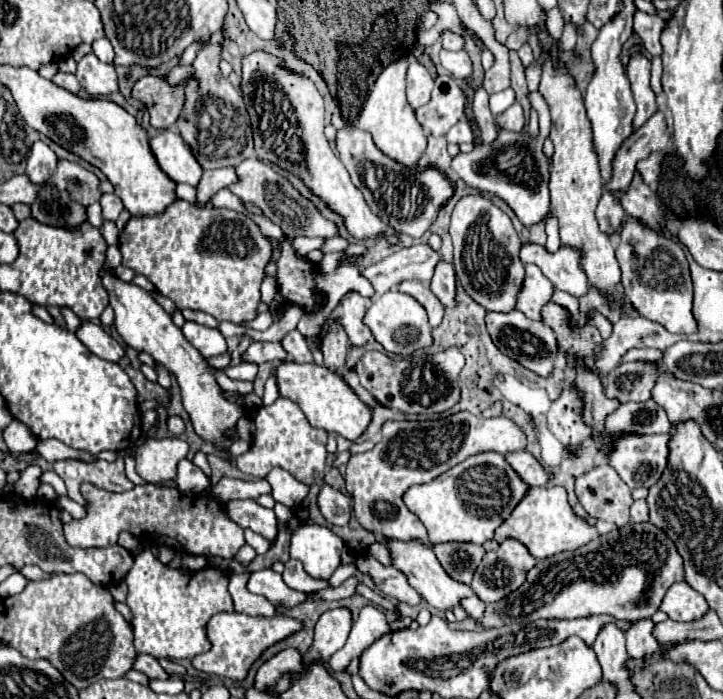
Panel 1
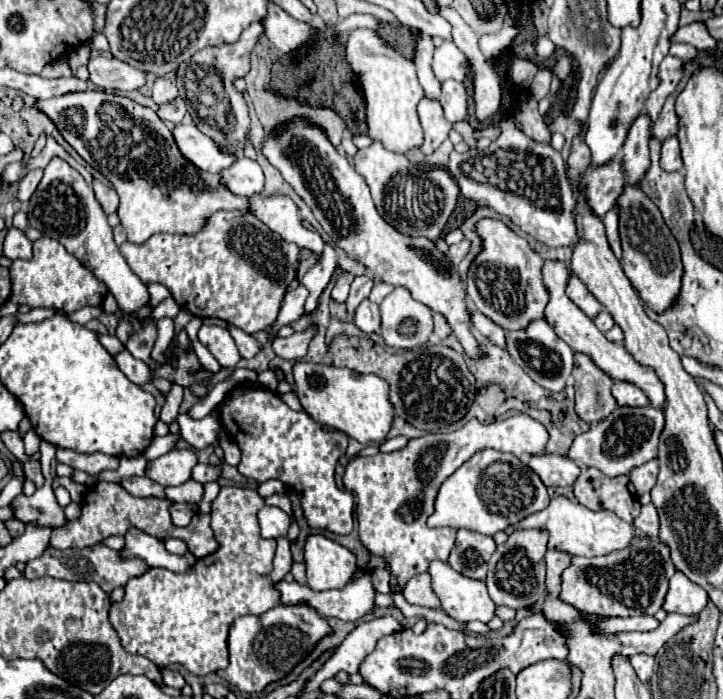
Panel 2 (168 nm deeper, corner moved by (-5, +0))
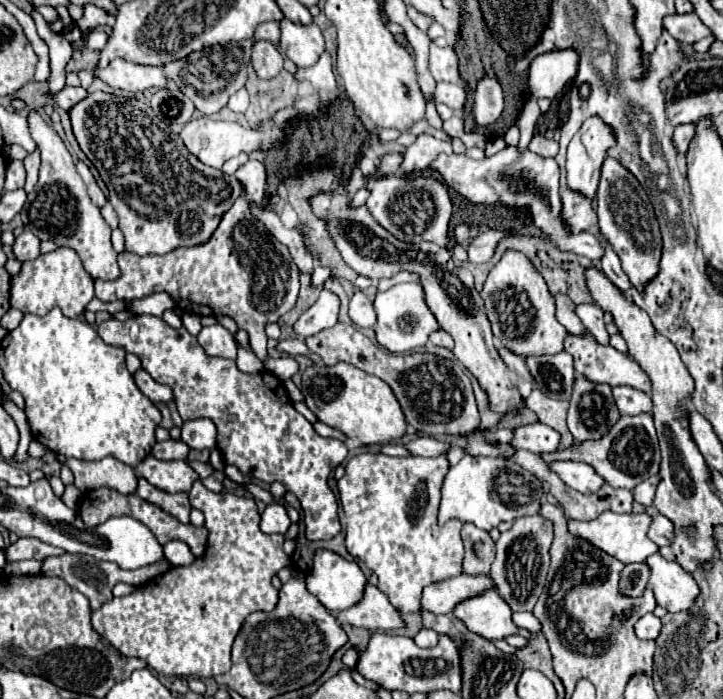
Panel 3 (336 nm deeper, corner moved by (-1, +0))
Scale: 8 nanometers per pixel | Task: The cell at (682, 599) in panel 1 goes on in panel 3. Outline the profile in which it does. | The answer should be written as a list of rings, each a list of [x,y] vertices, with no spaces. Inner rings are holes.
[[[659,553],[645,559],[651,577],[649,587],[655,593],[657,605],[665,607],[669,613],[685,611],[693,605],[697,597],[697,583],[679,563],[663,559]]]

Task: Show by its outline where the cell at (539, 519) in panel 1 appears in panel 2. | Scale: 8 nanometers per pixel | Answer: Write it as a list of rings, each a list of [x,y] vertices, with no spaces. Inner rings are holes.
[[[565,495],[553,497],[551,503],[529,517],[525,517],[521,523],[507,529],[507,533],[519,531],[519,529],[543,529],[549,533],[547,549],[555,549],[569,555],[583,555],[583,557],[595,557],[595,555],[607,555],[609,551],[617,551],[621,547],[627,547],[633,539],[631,525],[621,521],[611,511],[591,511],[583,507],[577,501],[567,499]]]

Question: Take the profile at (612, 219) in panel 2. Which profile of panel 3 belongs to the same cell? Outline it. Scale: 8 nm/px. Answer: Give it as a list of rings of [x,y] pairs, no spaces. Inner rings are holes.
[[[601,239],[601,243],[603,243],[603,247],[605,247],[605,255],[603,255],[603,259],[601,259],[601,271],[607,275],[607,279],[609,279],[621,293],[627,293],[629,287],[631,287],[631,283],[629,283],[627,275],[625,275],[623,269],[621,269],[621,261],[619,261],[617,253],[609,247],[609,243],[607,243],[605,239]]]

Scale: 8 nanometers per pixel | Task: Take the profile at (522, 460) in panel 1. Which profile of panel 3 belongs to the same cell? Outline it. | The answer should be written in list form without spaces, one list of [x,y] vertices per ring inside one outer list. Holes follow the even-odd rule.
[[[555,461],[551,463],[551,471],[555,471],[571,489],[585,495],[599,491],[599,487],[605,483],[591,465],[579,461]]]

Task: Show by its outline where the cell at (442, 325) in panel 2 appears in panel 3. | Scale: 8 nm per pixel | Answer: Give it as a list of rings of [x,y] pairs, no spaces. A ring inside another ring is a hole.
[[[439,329],[437,333],[433,333],[433,335],[429,337],[429,341],[431,341],[433,345],[441,345],[441,347],[447,347],[447,349],[453,347],[453,339],[451,339],[451,335],[445,333],[443,329]]]

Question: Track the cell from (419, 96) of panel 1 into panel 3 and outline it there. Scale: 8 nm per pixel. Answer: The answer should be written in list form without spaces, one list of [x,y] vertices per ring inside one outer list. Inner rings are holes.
[[[419,135],[417,141],[411,147],[407,147],[405,161],[401,165],[401,175],[415,175],[427,169],[429,163],[433,161],[433,155],[439,155],[439,153],[453,153],[451,143],[439,141],[431,135]]]

